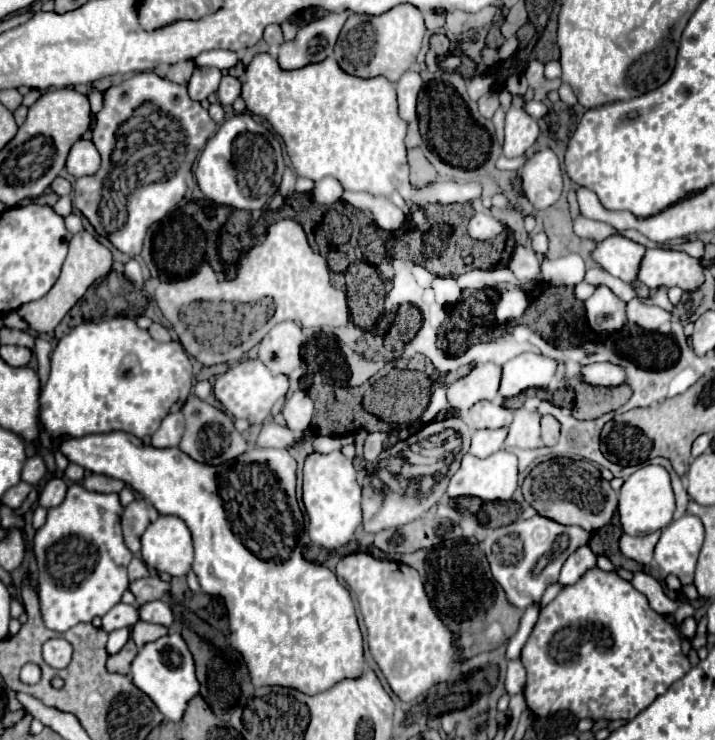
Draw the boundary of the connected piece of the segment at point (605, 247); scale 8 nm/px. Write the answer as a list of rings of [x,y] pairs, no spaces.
[[[611,235],[609,239],[597,243],[597,247],[591,251],[591,257],[613,277],[631,283],[635,281],[643,253],[645,253],[643,245],[625,239],[623,235]]]

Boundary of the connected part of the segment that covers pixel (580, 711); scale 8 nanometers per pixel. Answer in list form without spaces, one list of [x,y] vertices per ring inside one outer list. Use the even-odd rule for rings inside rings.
[[[593,567],[593,571],[585,571],[585,575],[581,575],[581,579],[577,583],[573,583],[573,587],[563,587],[559,591],[559,595],[541,609],[541,615],[539,615],[539,621],[537,625],[533,627],[523,651],[521,651],[521,663],[525,665],[527,669],[527,685],[525,685],[525,699],[527,699],[527,705],[529,709],[533,711],[535,717],[547,717],[547,715],[553,715],[557,711],[571,711],[573,715],[577,715],[579,719],[607,719],[607,721],[629,721],[629,719],[635,719],[645,707],[649,707],[649,703],[653,703],[653,699],[657,699],[657,695],[663,695],[677,679],[681,679],[689,669],[691,669],[691,663],[689,659],[683,655],[681,651],[681,635],[679,631],[669,623],[665,621],[663,615],[657,615],[645,595],[641,595],[629,581],[621,579],[615,571],[603,571],[599,567]]]

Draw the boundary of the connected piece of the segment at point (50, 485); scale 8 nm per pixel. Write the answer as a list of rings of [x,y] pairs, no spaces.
[[[51,477],[45,481],[41,493],[39,493],[39,505],[45,509],[57,507],[67,493],[67,483],[61,477]]]

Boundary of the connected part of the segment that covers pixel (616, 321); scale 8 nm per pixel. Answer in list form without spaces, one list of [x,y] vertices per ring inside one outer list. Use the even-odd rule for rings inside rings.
[[[599,287],[593,297],[585,301],[589,327],[603,339],[607,333],[619,331],[625,323],[625,303],[619,301],[607,287]]]

